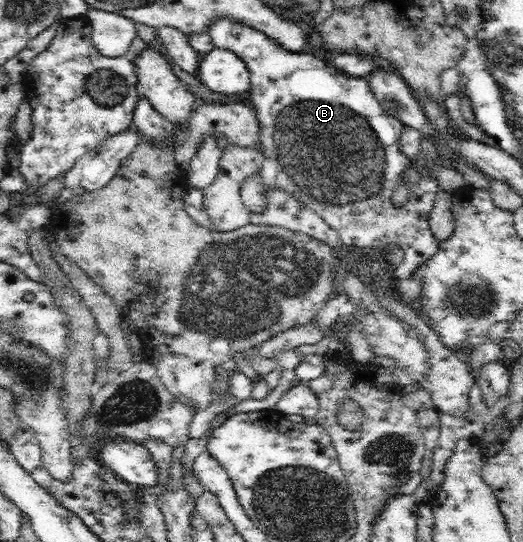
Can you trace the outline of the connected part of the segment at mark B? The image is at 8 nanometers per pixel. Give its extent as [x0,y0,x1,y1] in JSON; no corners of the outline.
[208,18,439,282]

